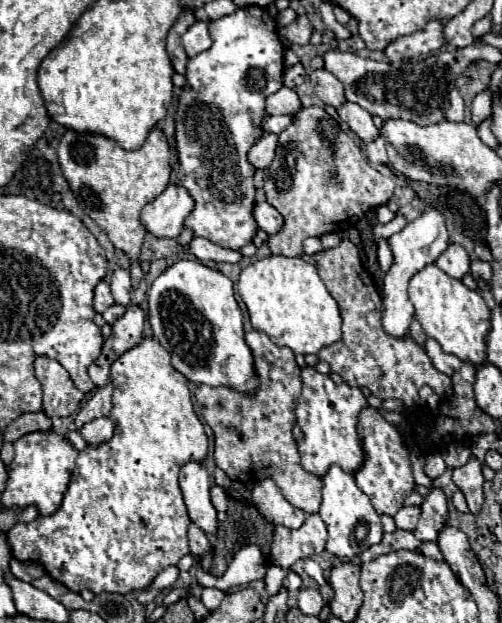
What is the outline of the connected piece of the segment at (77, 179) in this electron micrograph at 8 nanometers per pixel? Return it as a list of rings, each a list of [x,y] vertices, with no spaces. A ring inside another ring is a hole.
[[[155,127],[151,129],[143,147],[127,151],[105,135],[65,131],[57,155],[61,171],[69,181],[71,191],[75,193],[75,199],[79,201],[83,211],[109,235],[111,243],[115,247],[121,247],[121,251],[125,251],[125,255],[129,257],[129,273],[133,283],[131,305],[141,305],[147,293],[145,273],[139,265],[139,253],[147,235],[147,229],[141,223],[141,211],[169,185],[171,147],[165,133]]]

